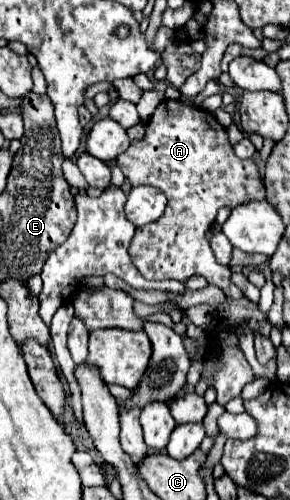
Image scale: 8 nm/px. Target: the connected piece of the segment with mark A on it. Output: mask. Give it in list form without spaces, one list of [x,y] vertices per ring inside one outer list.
[[[163,99],[147,123],[145,137],[141,141],[131,141],[129,149],[117,157],[117,165],[132,187],[155,187],[161,189],[161,193],[165,193],[167,197],[165,213],[157,221],[135,229],[135,235],[131,239],[129,255],[141,275],[145,279],[177,279],[181,283],[185,283],[193,275],[201,275],[209,281],[209,285],[223,289],[229,299],[241,299],[243,295],[239,287],[235,287],[235,283],[231,281],[231,269],[215,259],[205,233],[211,229],[221,207],[237,207],[249,201],[261,201],[265,199],[265,187],[261,183],[257,165],[251,159],[239,159],[233,153],[225,127],[205,109]]]

